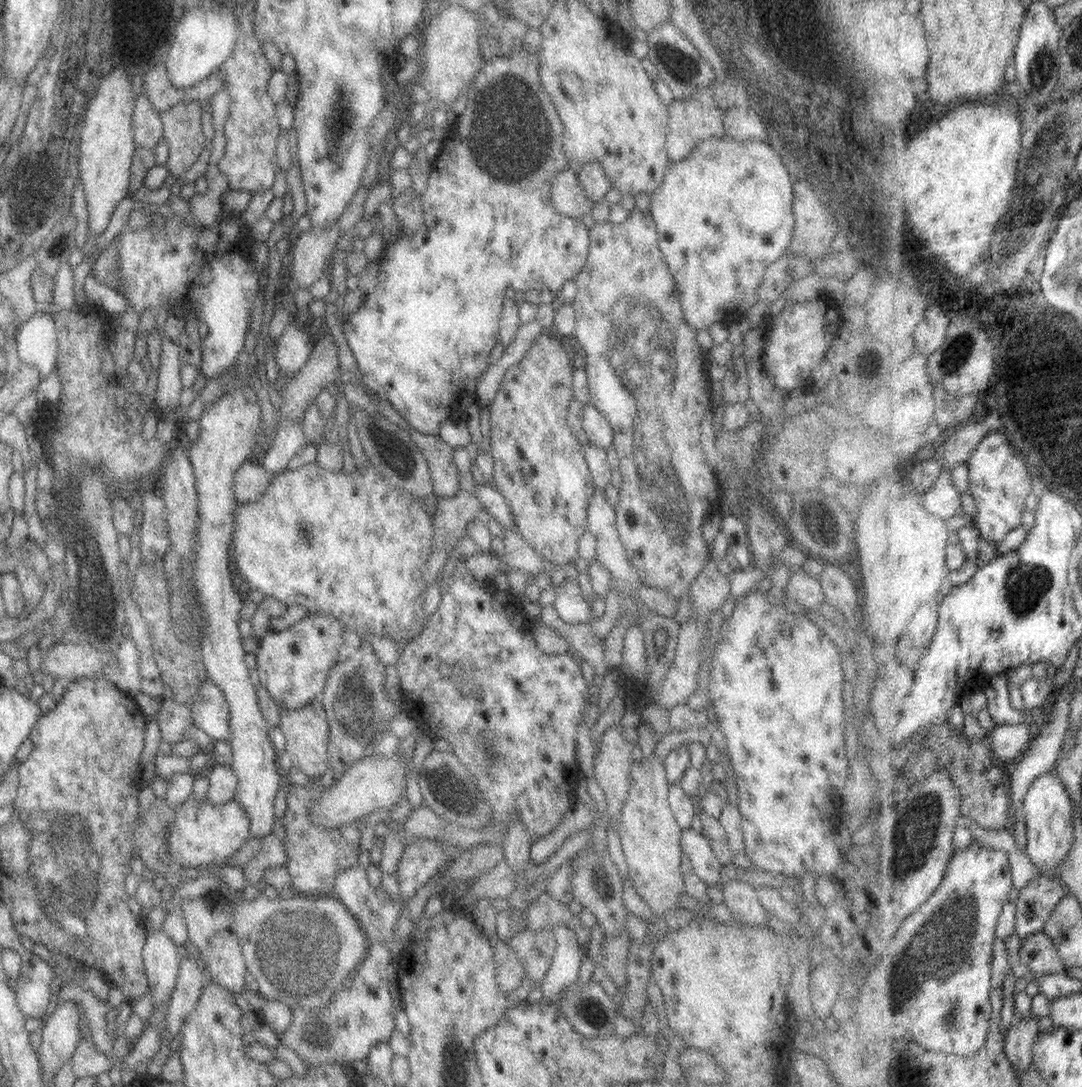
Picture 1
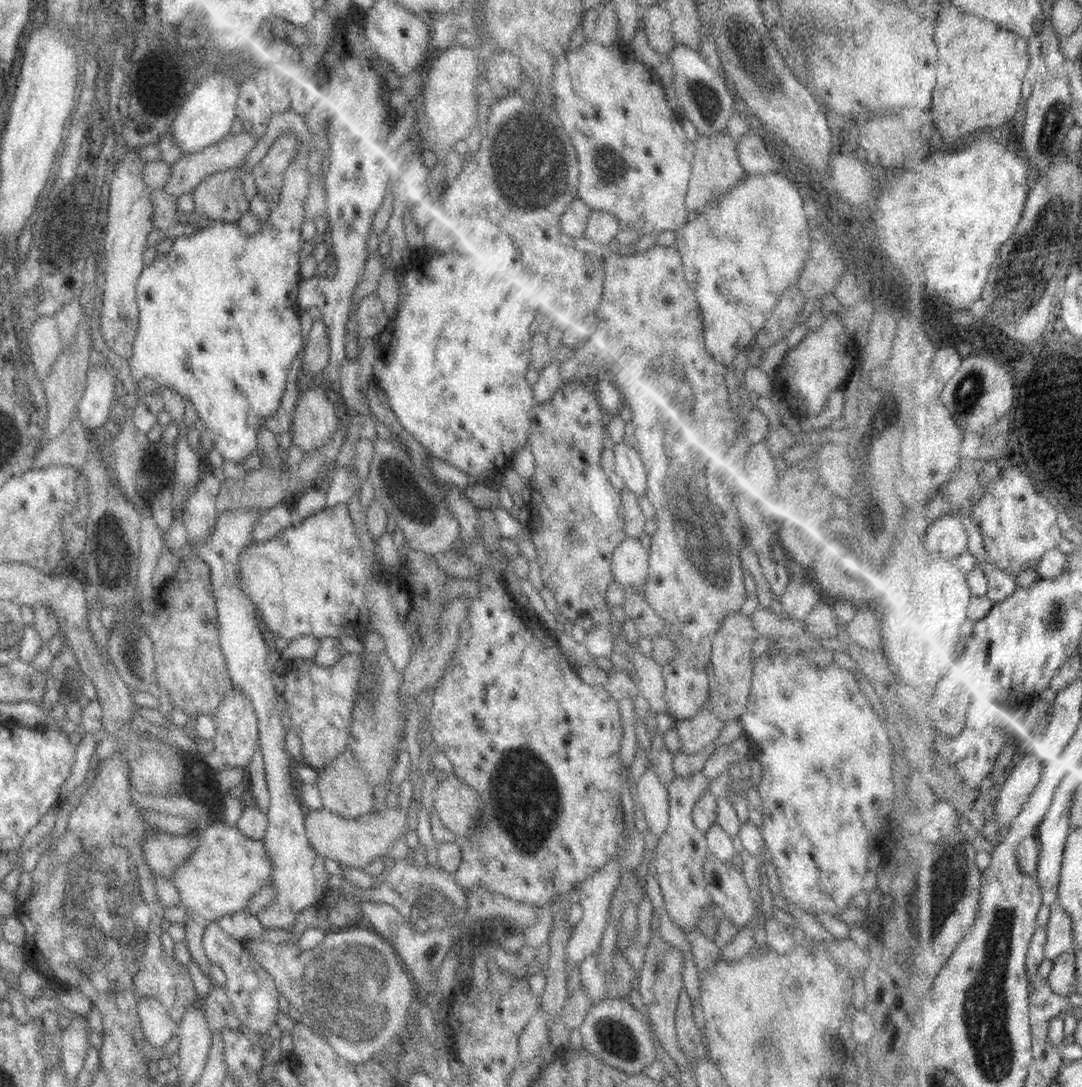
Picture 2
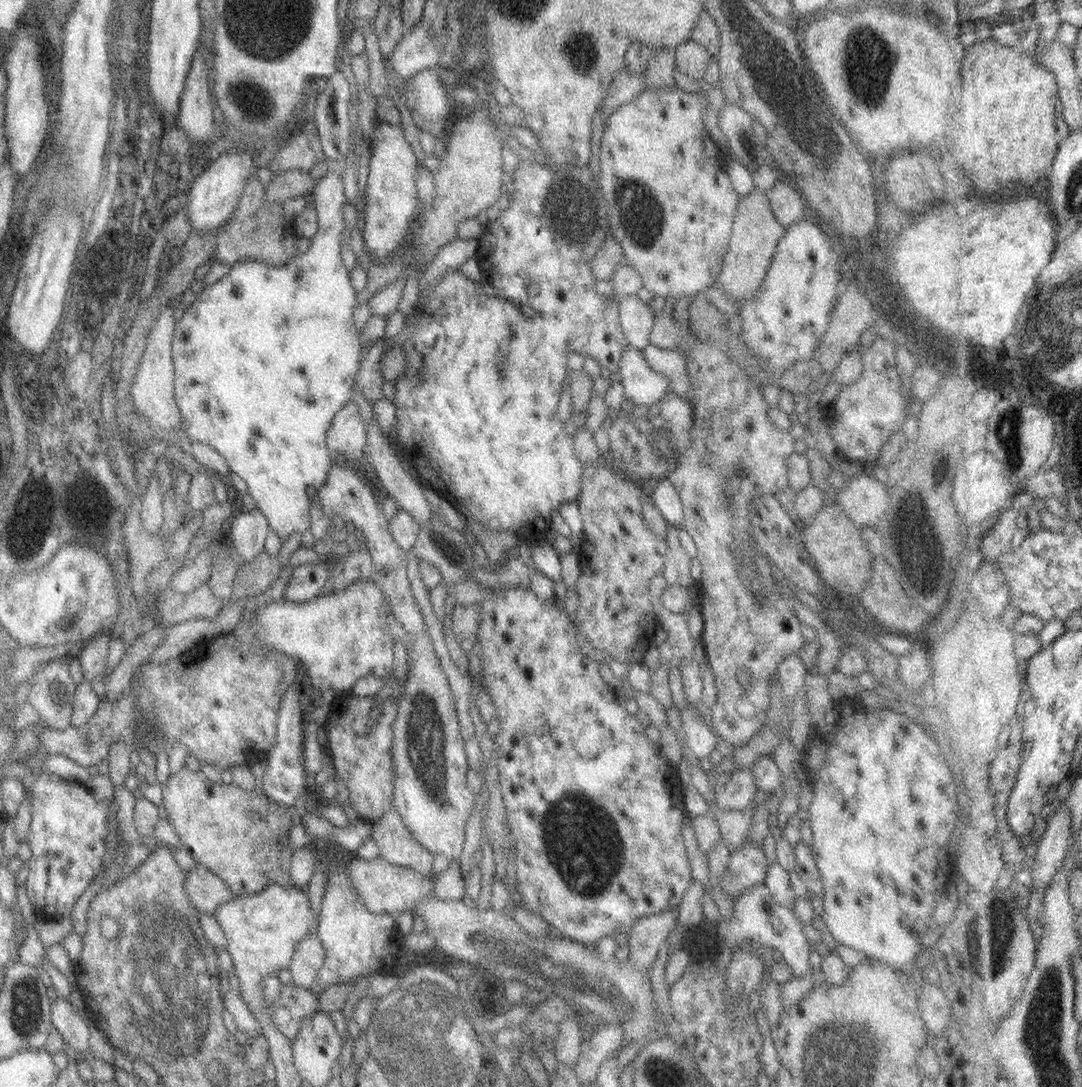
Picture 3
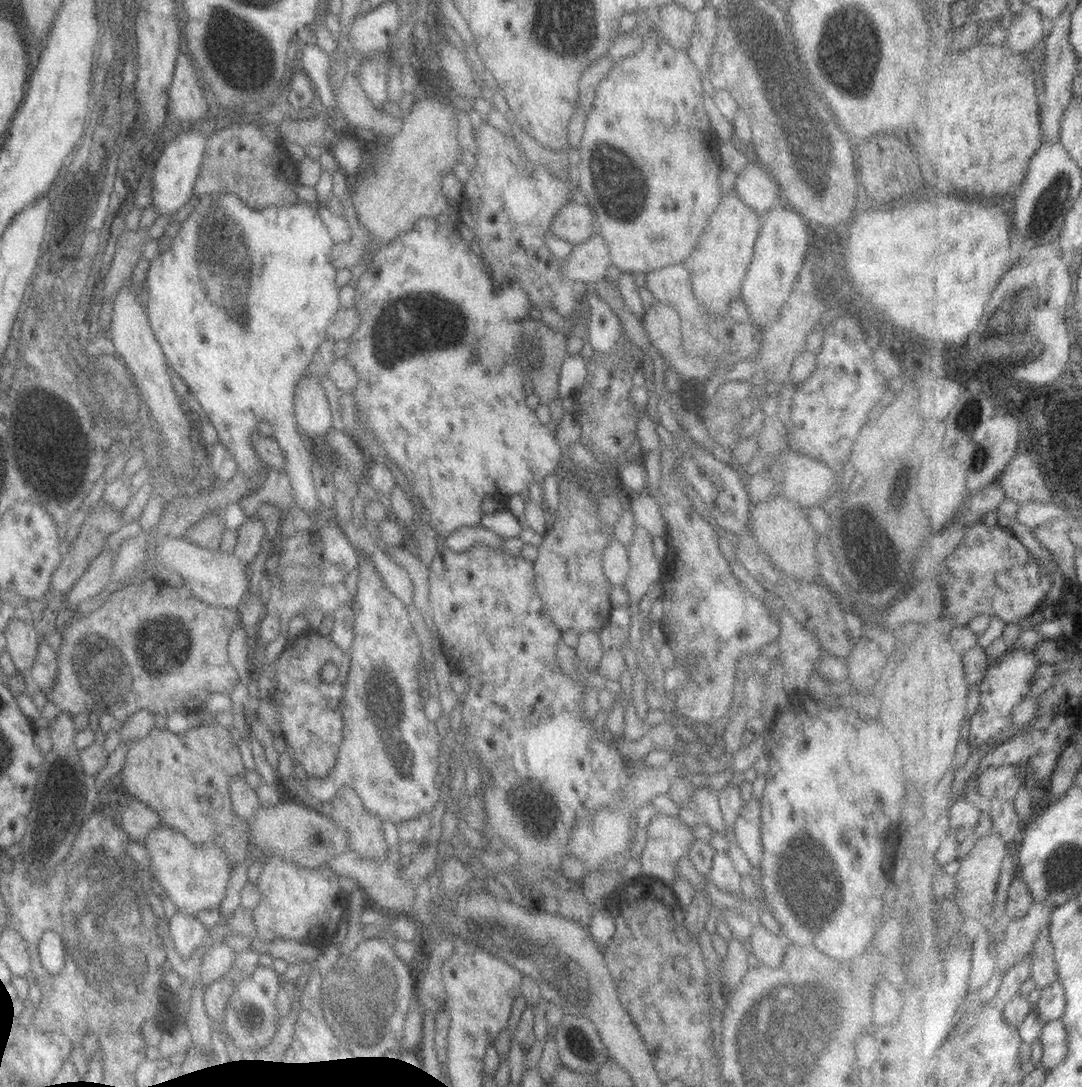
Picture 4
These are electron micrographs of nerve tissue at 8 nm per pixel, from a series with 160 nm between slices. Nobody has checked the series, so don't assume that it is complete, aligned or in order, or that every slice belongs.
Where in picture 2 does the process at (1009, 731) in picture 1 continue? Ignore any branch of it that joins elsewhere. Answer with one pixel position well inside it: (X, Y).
(1020, 784)

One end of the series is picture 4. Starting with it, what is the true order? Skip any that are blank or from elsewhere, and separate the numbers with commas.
4, 3, 2, 1

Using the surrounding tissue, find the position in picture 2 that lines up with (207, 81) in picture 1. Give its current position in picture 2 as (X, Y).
(234, 121)

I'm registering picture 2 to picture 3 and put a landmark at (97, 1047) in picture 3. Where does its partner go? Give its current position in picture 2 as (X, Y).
(34, 990)

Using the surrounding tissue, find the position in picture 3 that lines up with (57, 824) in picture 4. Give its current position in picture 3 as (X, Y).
(111, 888)

